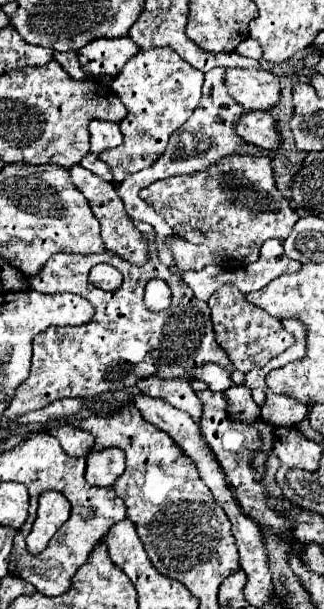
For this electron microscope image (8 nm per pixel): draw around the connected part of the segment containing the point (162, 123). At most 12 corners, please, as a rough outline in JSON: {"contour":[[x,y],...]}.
{"contour":[[138,51],[110,85],[124,141],[116,183],[150,167],[198,107],[204,73]]}

